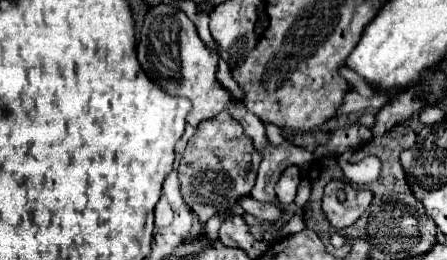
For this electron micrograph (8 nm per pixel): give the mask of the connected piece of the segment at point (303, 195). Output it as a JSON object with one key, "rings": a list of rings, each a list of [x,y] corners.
{"rings":[[[303,178],[301,180],[301,184],[299,184],[299,188],[297,188],[297,196],[295,196],[295,204],[297,206],[305,206],[305,202],[309,200],[309,192],[311,192],[311,186],[309,186],[309,180],[307,178]]]}

